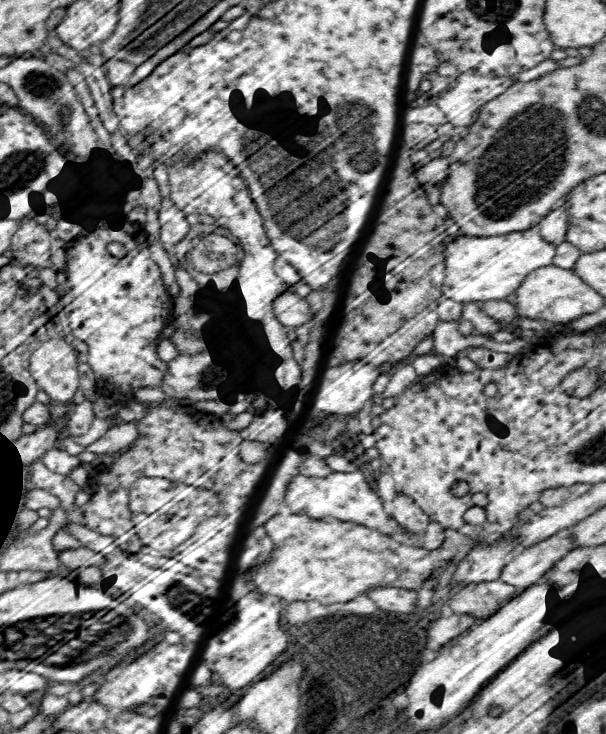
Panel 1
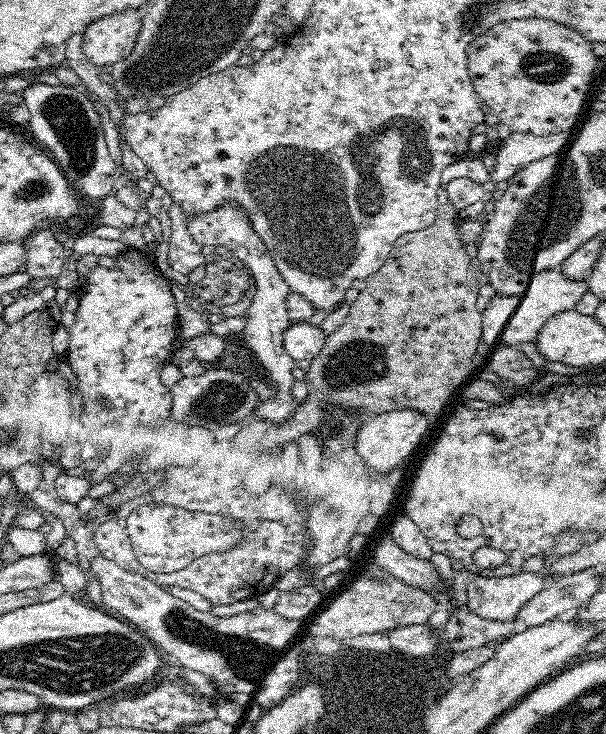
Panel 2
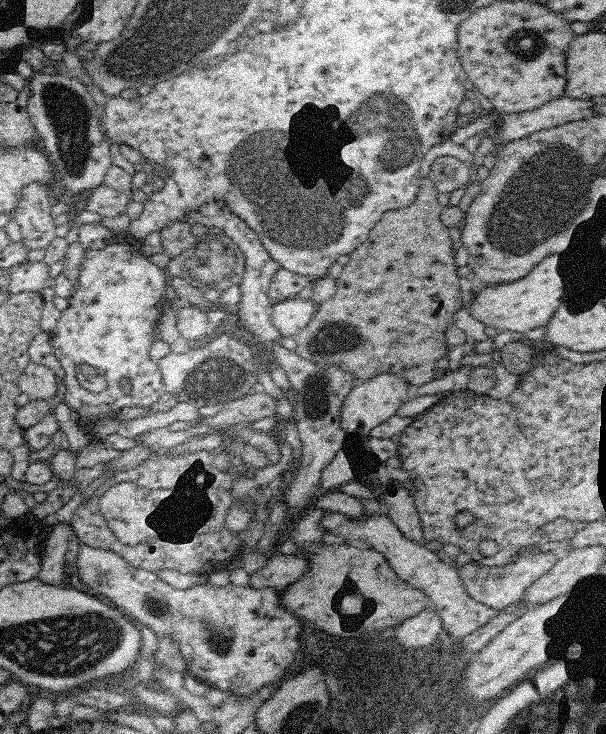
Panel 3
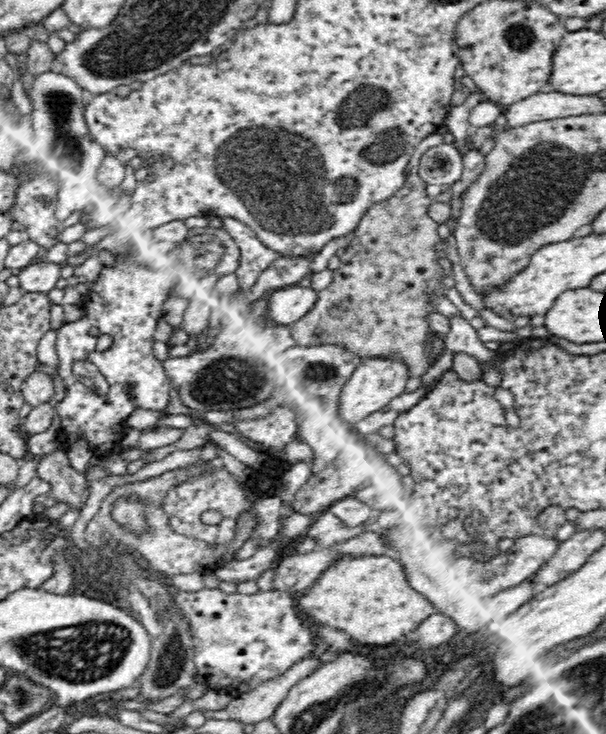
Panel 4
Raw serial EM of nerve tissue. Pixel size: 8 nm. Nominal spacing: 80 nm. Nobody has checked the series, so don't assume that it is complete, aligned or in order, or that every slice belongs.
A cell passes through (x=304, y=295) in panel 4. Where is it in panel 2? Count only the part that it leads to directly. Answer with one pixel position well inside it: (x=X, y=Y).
(x=304, y=342)

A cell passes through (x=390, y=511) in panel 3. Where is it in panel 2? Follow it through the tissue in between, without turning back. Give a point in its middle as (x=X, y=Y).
(x=407, y=535)

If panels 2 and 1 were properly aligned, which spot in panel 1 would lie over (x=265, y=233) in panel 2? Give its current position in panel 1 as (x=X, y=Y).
(x=252, y=199)

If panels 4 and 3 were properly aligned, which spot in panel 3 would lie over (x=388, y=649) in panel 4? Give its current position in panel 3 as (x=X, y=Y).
(x=382, y=642)

